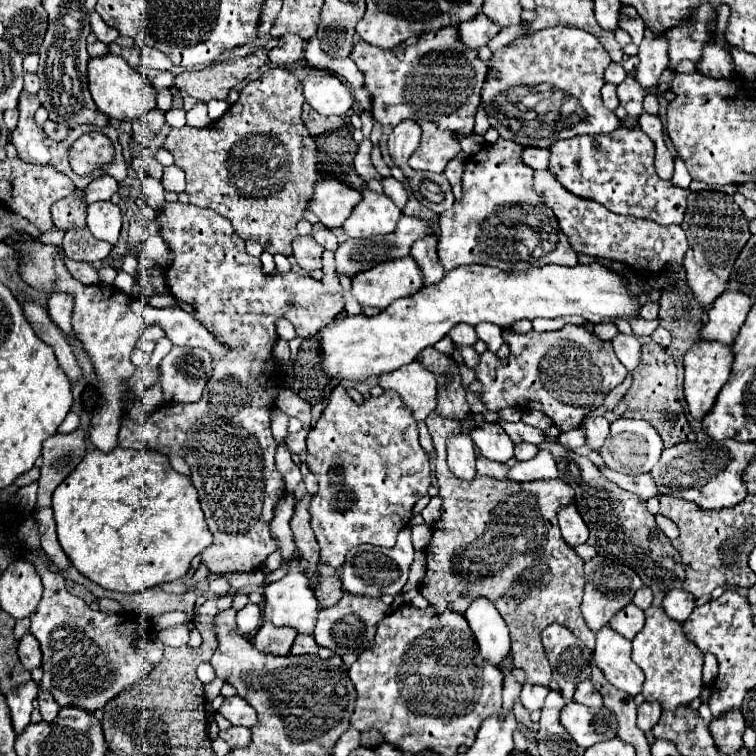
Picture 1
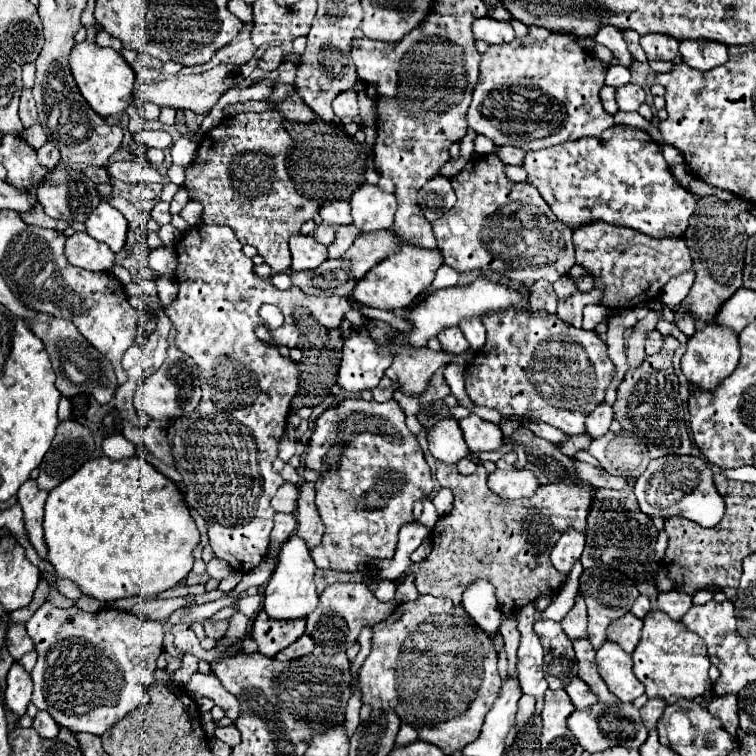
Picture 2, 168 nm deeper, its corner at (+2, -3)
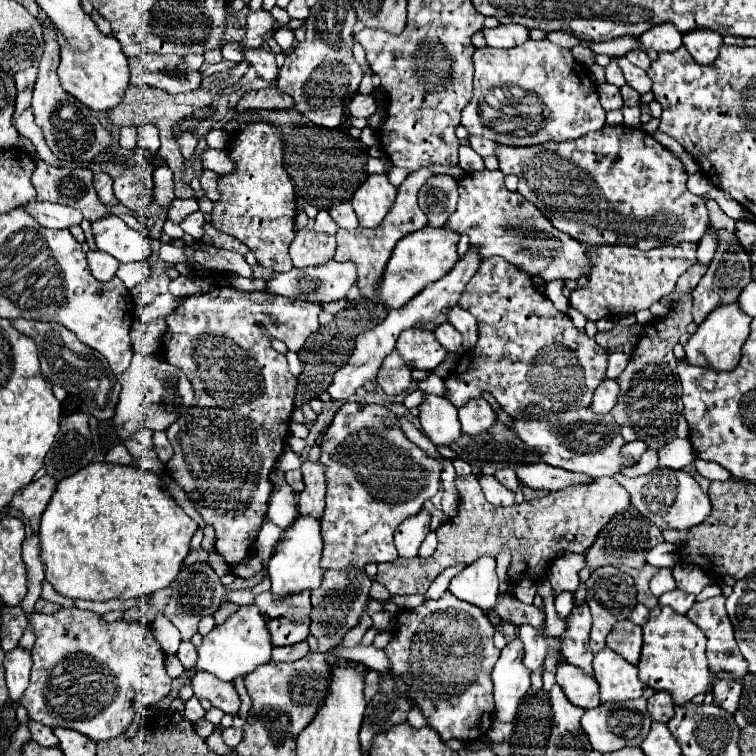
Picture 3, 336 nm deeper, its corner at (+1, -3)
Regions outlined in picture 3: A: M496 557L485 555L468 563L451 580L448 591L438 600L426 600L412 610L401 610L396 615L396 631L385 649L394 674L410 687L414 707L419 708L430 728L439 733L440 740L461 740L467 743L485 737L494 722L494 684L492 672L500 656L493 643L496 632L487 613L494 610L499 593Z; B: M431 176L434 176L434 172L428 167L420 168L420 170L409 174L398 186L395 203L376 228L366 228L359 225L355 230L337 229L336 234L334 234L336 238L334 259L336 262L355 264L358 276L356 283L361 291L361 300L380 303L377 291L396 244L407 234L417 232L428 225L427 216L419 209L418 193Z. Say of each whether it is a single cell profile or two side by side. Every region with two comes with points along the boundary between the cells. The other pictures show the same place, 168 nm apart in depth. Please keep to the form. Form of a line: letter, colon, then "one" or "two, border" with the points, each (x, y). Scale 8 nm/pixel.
A: two, border (448, 591), (480, 607), (486, 613)
B: one

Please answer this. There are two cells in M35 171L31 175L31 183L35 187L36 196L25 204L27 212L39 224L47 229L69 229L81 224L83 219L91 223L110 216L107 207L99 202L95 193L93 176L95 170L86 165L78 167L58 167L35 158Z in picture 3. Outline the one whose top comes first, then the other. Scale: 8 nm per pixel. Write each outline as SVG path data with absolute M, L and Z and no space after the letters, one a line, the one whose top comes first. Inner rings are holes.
M35 158L35 171L31 175L31 183L35 187L35 199L39 202L51 202L73 207L82 212L83 219L91 223L110 216L107 207L99 202L98 194L95 193L93 176L95 170L86 165L78 167L58 167Z
M33 199L25 207L29 215L47 229L69 229L83 220L81 211L62 204Z

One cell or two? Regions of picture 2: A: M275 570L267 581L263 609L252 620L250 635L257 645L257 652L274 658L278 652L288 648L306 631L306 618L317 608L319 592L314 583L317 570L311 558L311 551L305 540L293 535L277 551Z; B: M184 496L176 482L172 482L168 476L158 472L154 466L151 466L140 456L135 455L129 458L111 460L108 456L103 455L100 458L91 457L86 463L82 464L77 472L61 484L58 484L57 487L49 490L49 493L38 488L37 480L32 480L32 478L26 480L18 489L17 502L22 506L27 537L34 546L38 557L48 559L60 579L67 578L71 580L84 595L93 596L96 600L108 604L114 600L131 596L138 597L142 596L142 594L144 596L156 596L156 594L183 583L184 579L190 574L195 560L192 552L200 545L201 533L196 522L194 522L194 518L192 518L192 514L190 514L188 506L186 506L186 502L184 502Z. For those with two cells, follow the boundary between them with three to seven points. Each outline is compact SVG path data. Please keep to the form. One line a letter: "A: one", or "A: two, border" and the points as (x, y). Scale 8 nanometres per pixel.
A: two, border (263, 608), (263, 611), (272, 619), (305, 619)
B: two, border (48, 493), (44, 504), (42, 525), (47, 558)

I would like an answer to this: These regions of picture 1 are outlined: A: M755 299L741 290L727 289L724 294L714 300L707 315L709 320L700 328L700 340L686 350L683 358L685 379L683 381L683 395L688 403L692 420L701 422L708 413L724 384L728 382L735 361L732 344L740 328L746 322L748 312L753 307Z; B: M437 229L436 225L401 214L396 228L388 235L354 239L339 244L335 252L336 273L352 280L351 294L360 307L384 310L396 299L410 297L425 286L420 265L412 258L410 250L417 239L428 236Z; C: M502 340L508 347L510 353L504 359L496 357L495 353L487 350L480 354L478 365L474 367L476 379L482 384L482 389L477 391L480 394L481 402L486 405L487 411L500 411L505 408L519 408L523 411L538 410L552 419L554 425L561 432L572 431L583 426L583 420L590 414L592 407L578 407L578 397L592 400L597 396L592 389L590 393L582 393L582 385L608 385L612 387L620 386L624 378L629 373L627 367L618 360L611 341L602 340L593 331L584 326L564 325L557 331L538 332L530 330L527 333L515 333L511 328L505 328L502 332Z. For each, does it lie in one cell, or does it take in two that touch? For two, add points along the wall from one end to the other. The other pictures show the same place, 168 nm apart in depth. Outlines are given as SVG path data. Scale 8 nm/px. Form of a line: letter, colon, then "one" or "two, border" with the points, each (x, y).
A: two, border (700, 340), (713, 339), (730, 346)
B: two, border (409, 254), (383, 260), (366, 270), (358, 272), (351, 279)
C: one

